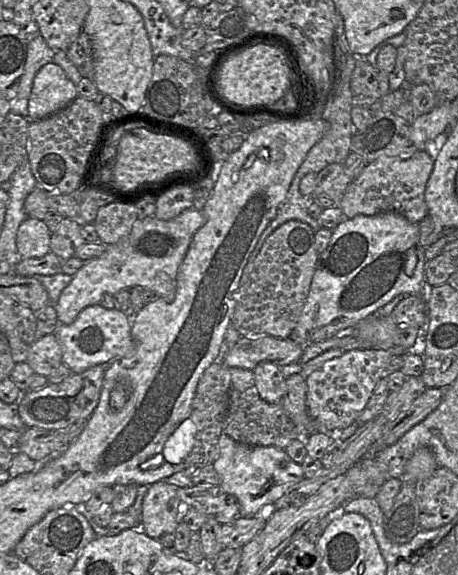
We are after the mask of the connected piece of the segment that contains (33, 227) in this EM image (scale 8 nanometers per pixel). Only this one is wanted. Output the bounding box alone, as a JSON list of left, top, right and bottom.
[16,218,51,259]

